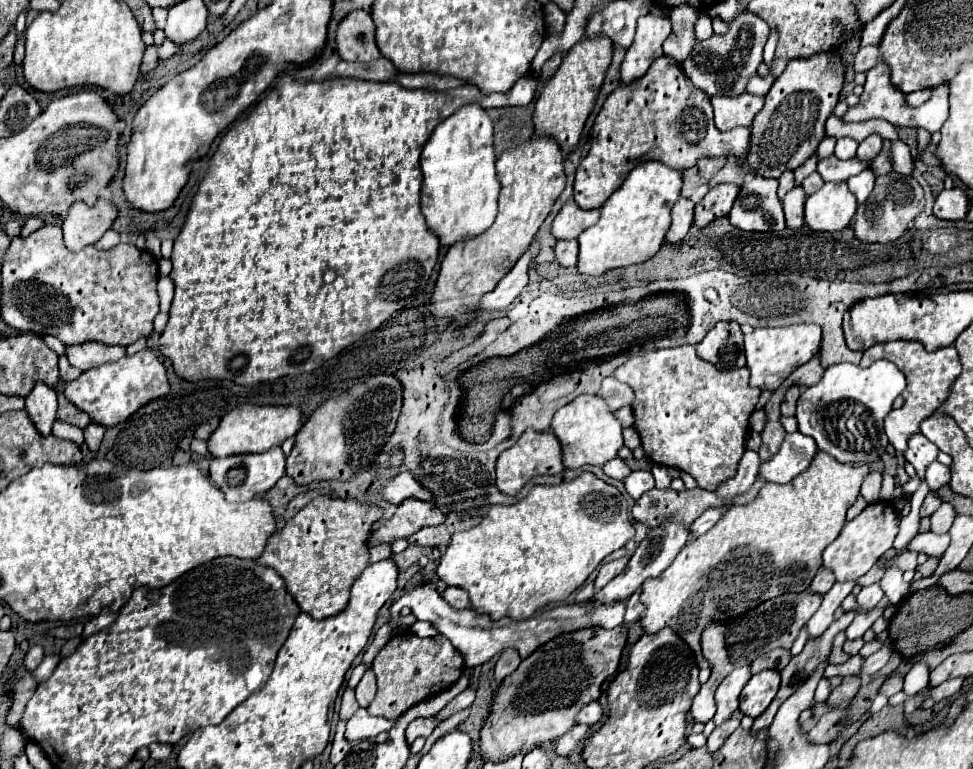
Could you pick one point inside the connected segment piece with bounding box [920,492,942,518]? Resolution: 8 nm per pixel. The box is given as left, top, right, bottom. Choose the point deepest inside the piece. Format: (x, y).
(931, 503)

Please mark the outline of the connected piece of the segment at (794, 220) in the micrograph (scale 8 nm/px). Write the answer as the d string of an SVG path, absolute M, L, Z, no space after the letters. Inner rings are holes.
M796 186L782 200L784 214L786 214L786 226L788 228L800 228L804 224L804 202L806 202L806 198L808 196L806 196L804 188Z

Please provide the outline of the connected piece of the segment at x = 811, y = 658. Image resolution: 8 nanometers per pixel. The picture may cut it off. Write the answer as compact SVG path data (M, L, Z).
M846 612L846 614L844 614L842 618L838 618L820 638L814 638L814 640L806 642L804 650L802 650L796 658L790 660L790 664L780 672L782 682L780 682L780 690L778 690L776 698L770 702L770 706L764 710L764 714L754 720L754 724L752 724L752 728L750 728L750 734L752 734L752 732L758 734L760 730L764 730L764 728L768 728L768 726L772 724L772 718L774 718L774 714L778 712L780 704L782 704L792 692L796 692L800 684L806 682L806 678L816 670L818 664L822 664L822 662L828 660L828 654L830 654L834 636L836 636L838 632L846 630L848 624L854 620L854 616L856 616L854 612Z

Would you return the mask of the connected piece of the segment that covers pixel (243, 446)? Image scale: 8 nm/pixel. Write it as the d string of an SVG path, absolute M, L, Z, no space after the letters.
M242 404L233 407L214 430L208 440L208 454L212 458L224 458L248 452L266 452L272 446L280 446L286 438L292 438L302 426L302 412L294 406L254 406Z

